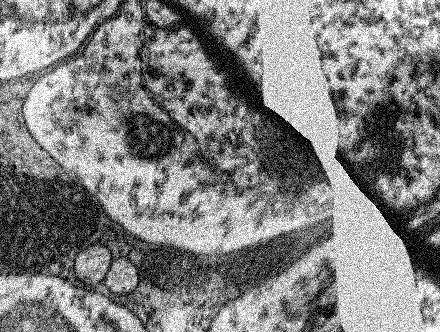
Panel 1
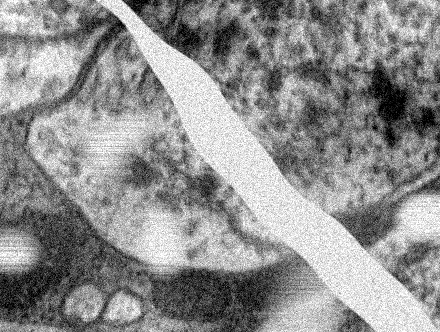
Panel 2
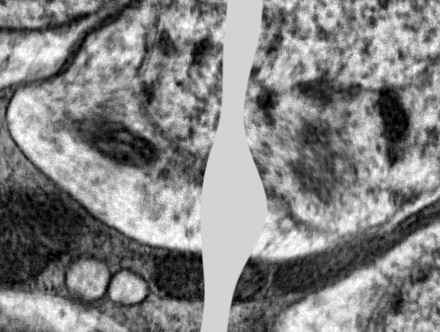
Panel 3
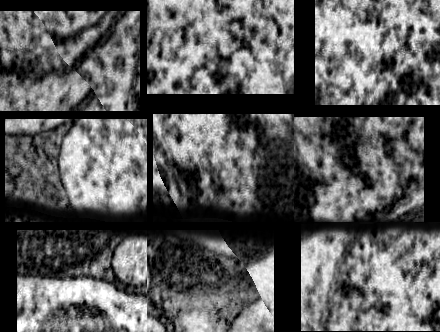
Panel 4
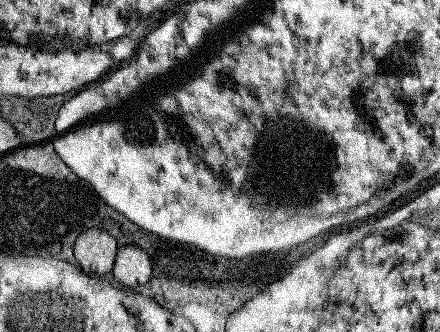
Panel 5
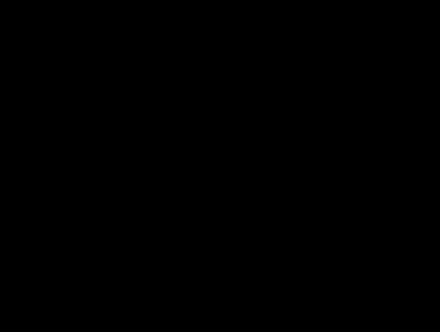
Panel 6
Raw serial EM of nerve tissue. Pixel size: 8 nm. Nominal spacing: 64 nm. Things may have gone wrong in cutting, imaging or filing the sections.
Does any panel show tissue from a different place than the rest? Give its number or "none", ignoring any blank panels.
none

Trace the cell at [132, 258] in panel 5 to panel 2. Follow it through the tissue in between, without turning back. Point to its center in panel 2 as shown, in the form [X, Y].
[123, 309]

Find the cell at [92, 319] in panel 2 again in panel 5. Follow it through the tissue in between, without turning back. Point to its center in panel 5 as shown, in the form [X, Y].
[96, 252]

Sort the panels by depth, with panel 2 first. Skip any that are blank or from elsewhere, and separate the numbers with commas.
2, 3, 1, 4, 5

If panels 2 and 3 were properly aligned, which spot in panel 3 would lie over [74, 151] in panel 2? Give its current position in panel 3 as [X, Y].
[54, 127]

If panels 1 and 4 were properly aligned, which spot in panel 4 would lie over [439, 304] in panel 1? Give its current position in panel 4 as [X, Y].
[381, 309]

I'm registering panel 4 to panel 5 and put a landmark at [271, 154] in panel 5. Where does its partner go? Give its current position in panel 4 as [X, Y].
[272, 188]

